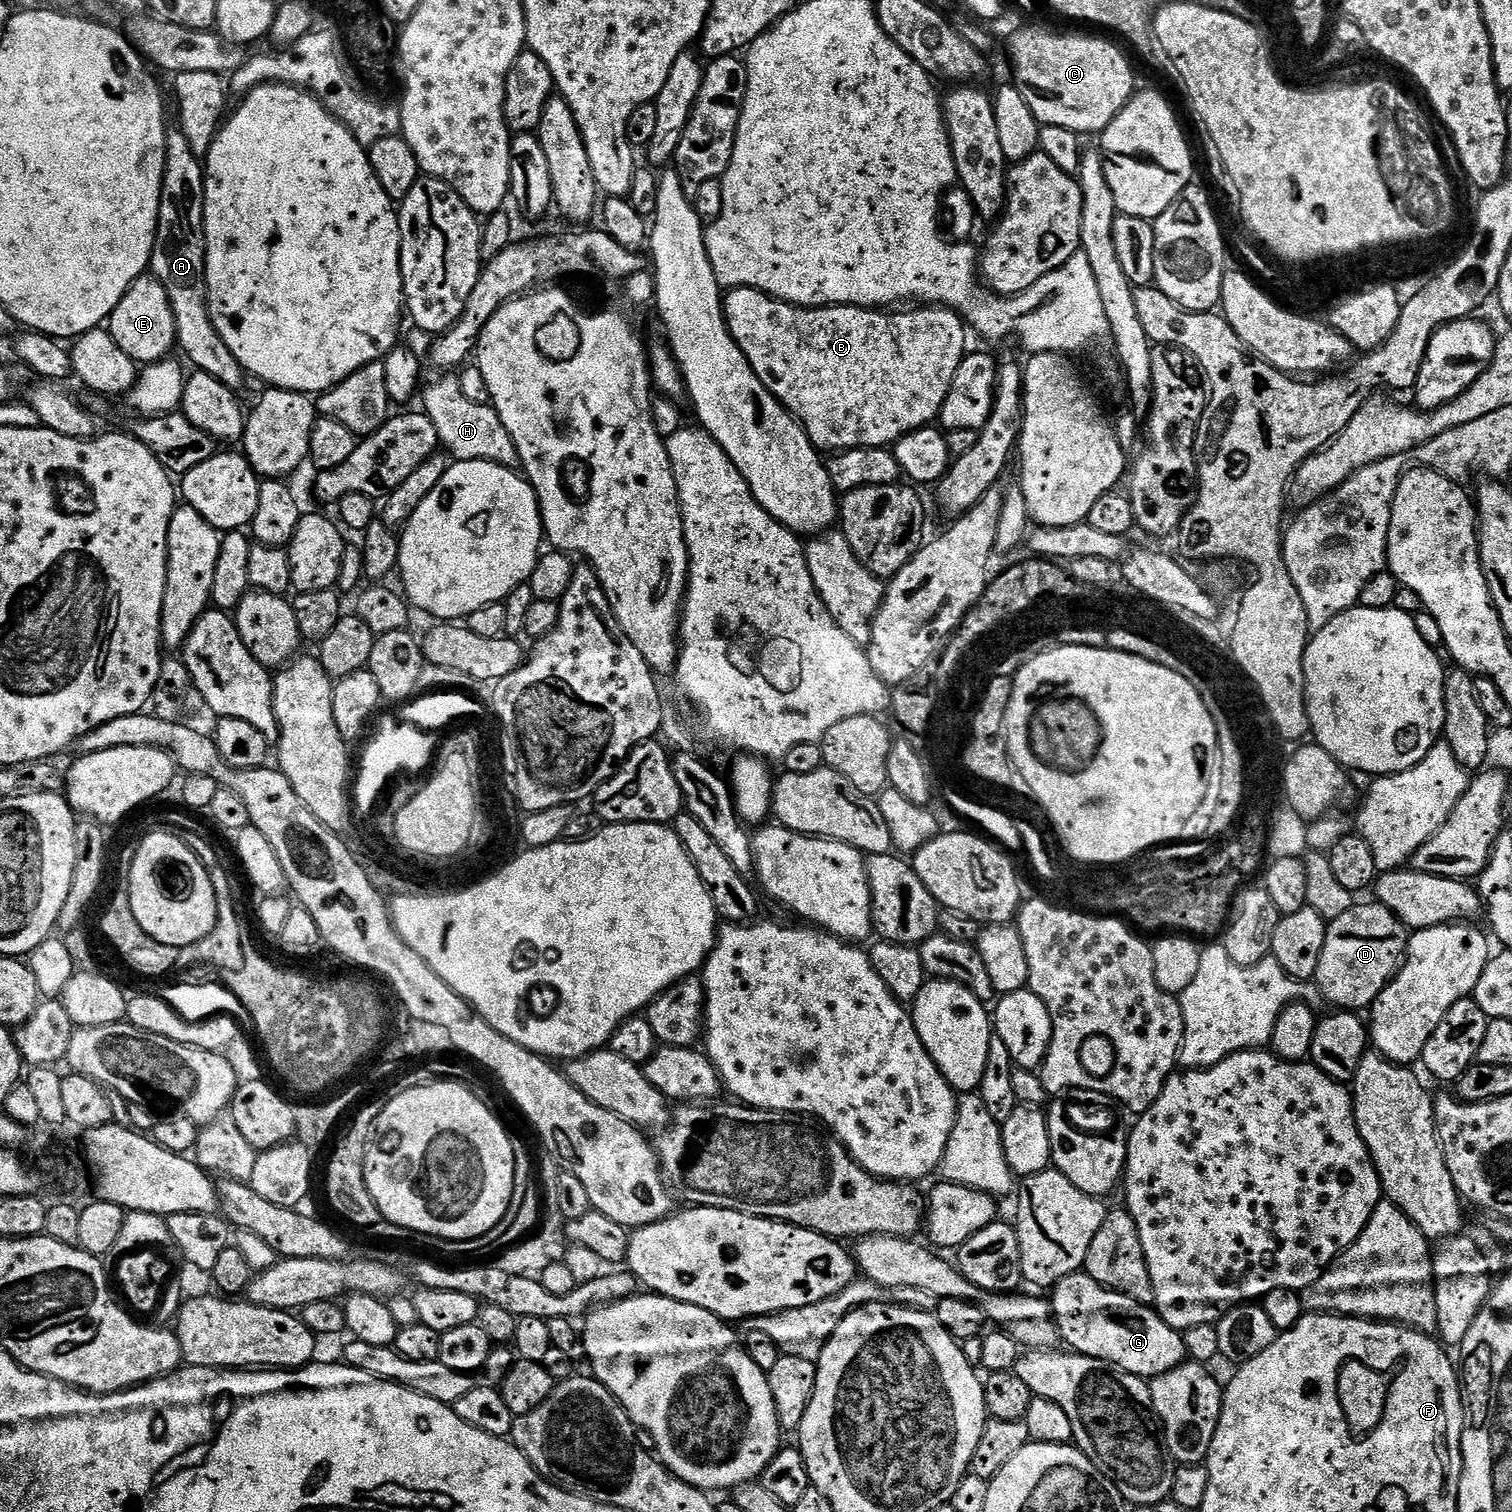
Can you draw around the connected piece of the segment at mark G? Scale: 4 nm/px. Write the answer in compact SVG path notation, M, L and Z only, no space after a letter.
M1083 1271L1059 1280L1051 1289L1050 1303L1061 1341L1073 1352L1105 1360L1115 1368L1145 1378L1161 1376L1185 1363L1183 1335L1166 1326L1155 1307L1139 1304L1126 1298L1126 1294L1103 1288Z

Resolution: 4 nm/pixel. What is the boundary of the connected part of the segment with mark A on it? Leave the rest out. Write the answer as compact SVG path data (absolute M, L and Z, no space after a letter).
M183 130L169 131L166 142L166 166L162 194L158 206L156 241L152 251L151 275L166 290L174 310L176 343L179 351L188 355L195 371L218 378L222 386L234 393L244 387L244 367L234 358L230 346L222 342L208 313L208 283L206 282L206 234L204 233L204 170L201 157L194 154Z

